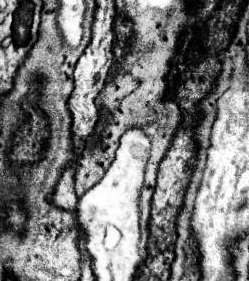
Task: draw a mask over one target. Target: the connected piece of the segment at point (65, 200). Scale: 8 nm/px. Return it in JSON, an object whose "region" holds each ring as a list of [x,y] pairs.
{"region":[[[67,168],[63,172],[53,200],[57,200],[57,204],[63,206],[63,210],[73,210],[75,208],[77,196],[75,196],[75,190],[73,190],[73,168]]]}

